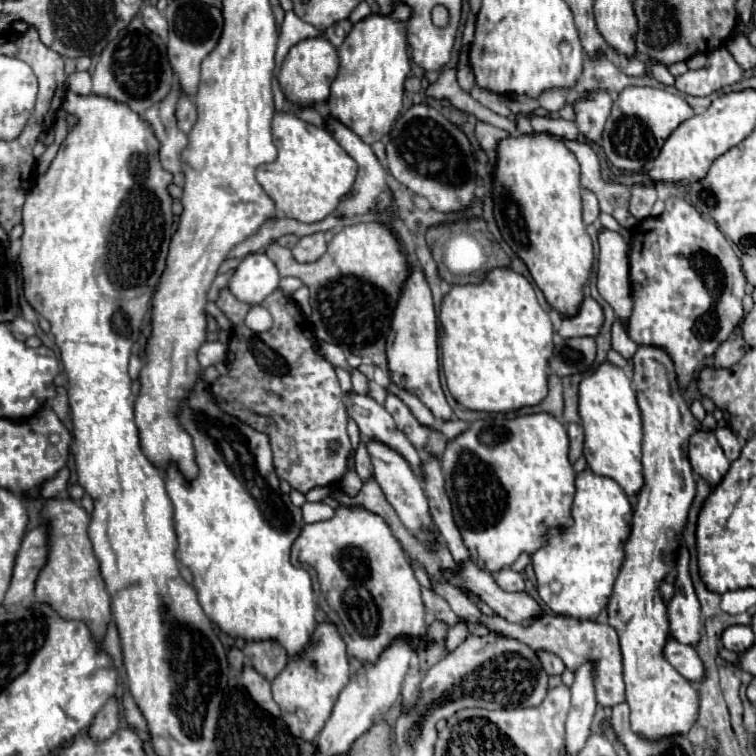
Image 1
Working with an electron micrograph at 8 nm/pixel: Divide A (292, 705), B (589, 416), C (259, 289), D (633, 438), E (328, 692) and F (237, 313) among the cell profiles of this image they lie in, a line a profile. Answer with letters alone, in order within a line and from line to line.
A E
B D
C
F

